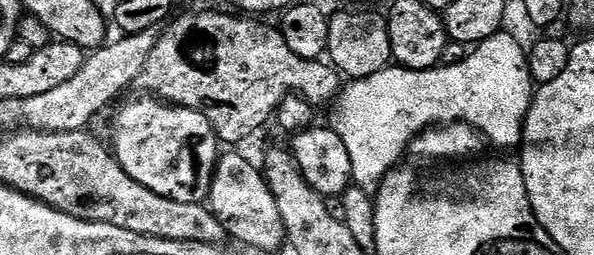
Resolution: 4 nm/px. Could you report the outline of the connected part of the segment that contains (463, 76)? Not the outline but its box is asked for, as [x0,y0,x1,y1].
[330,30,534,197]

